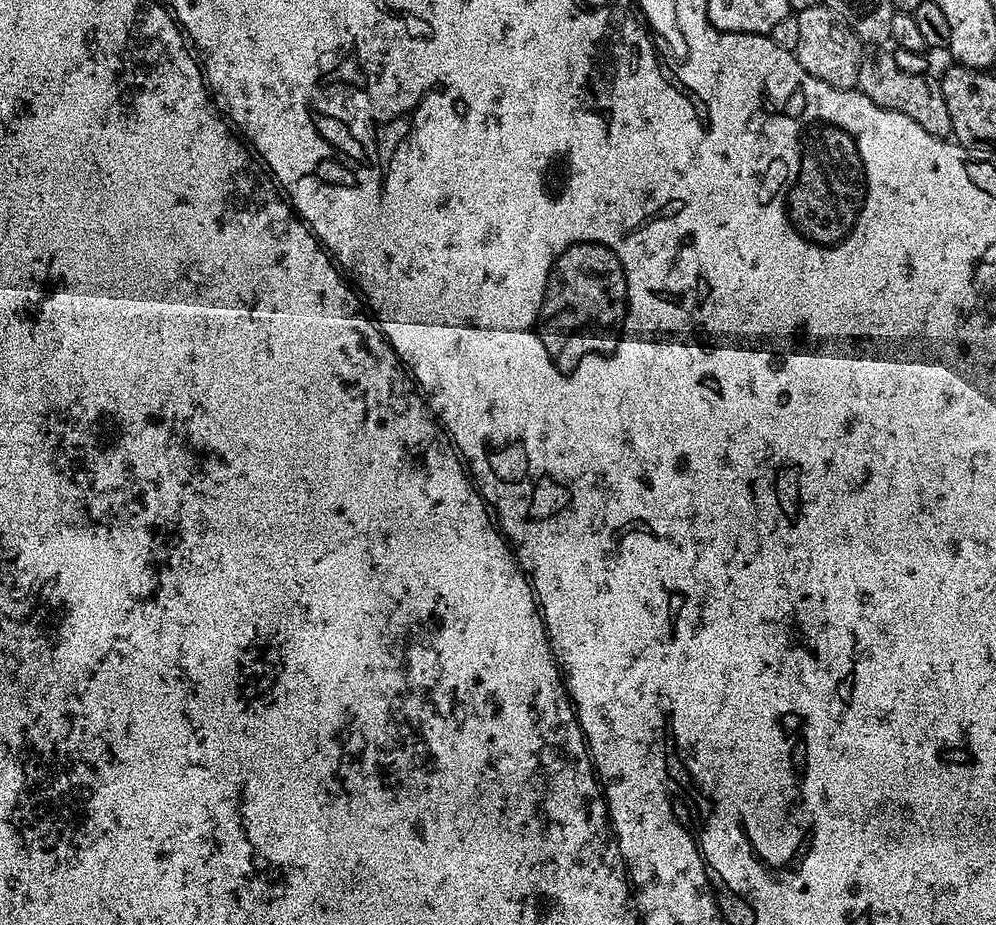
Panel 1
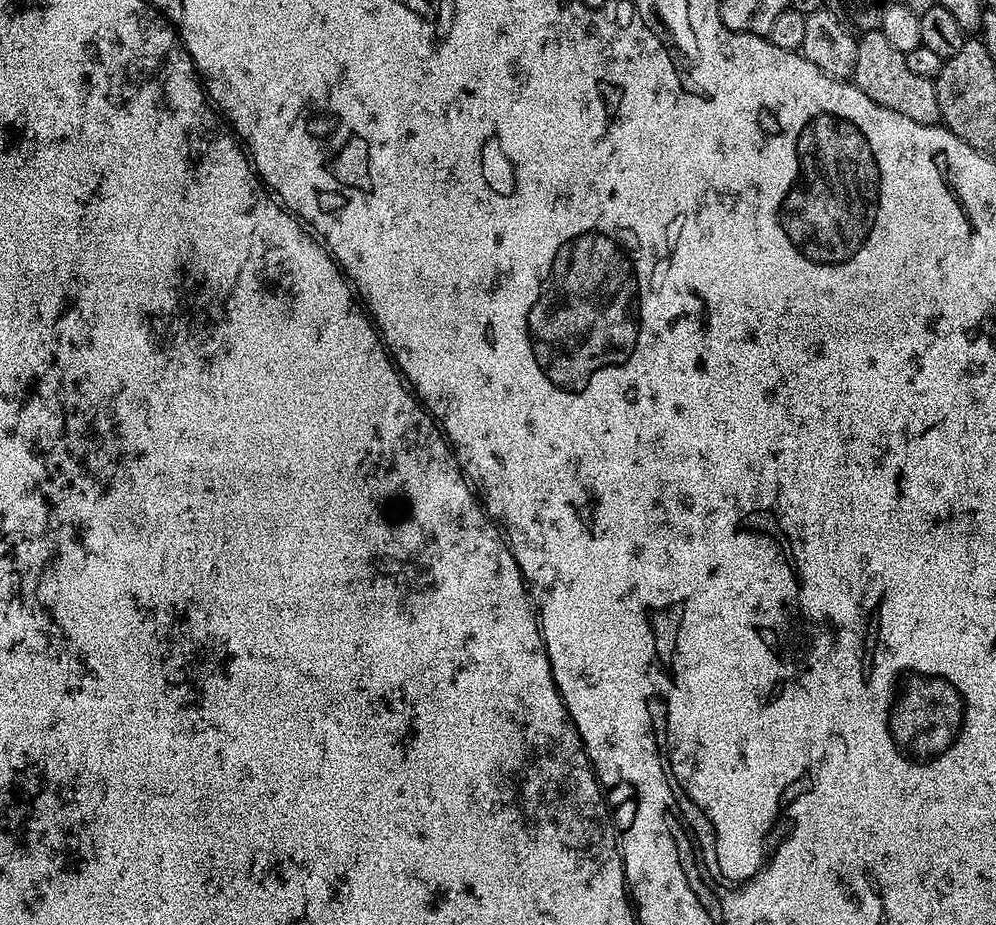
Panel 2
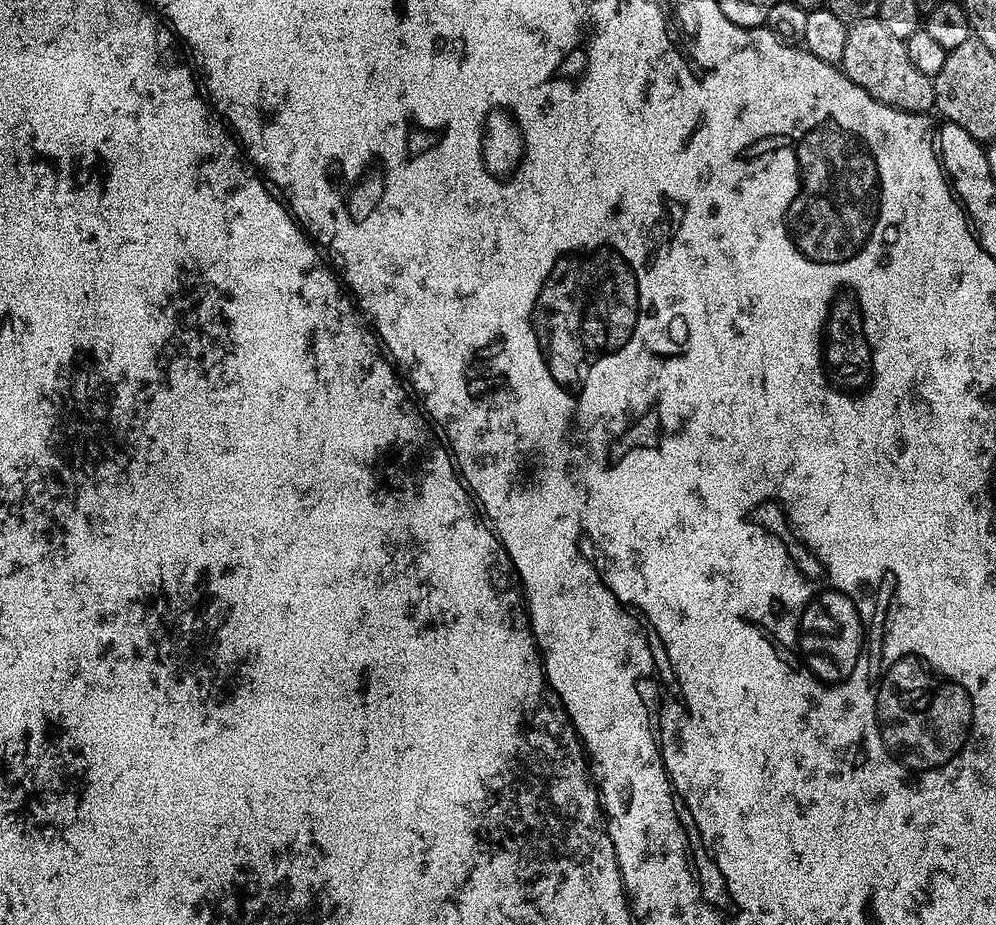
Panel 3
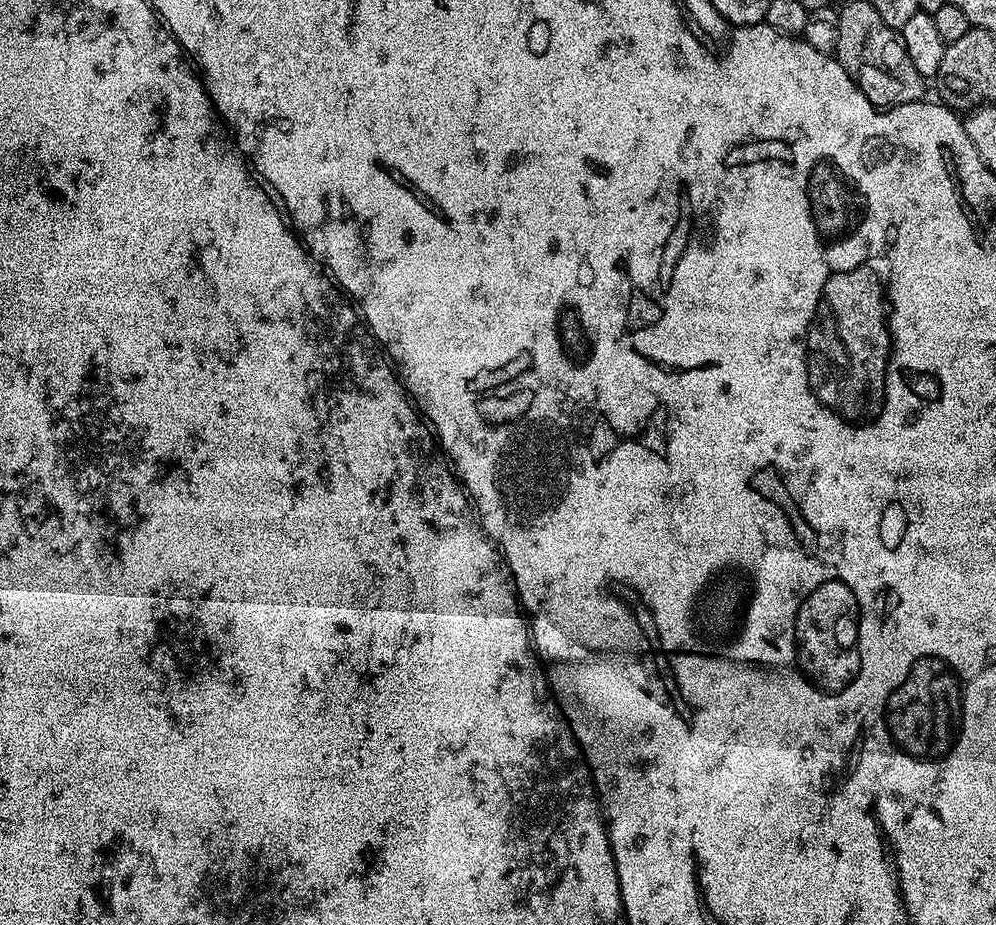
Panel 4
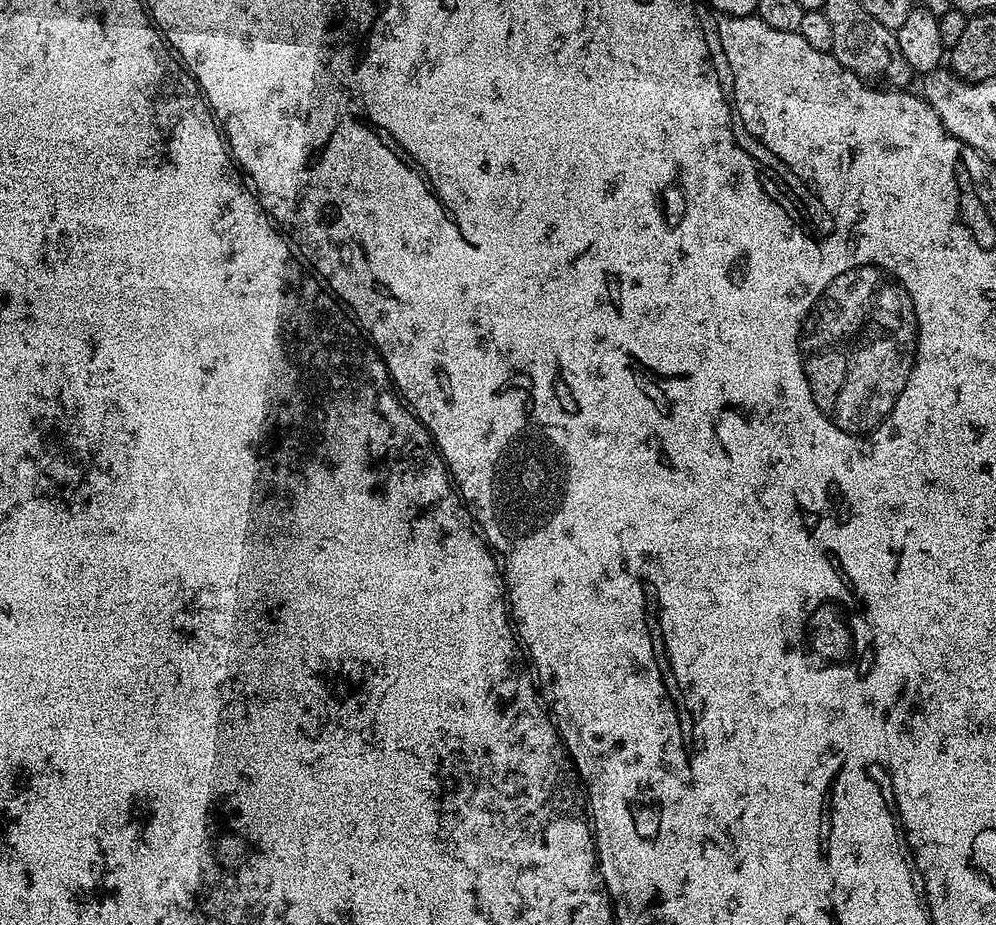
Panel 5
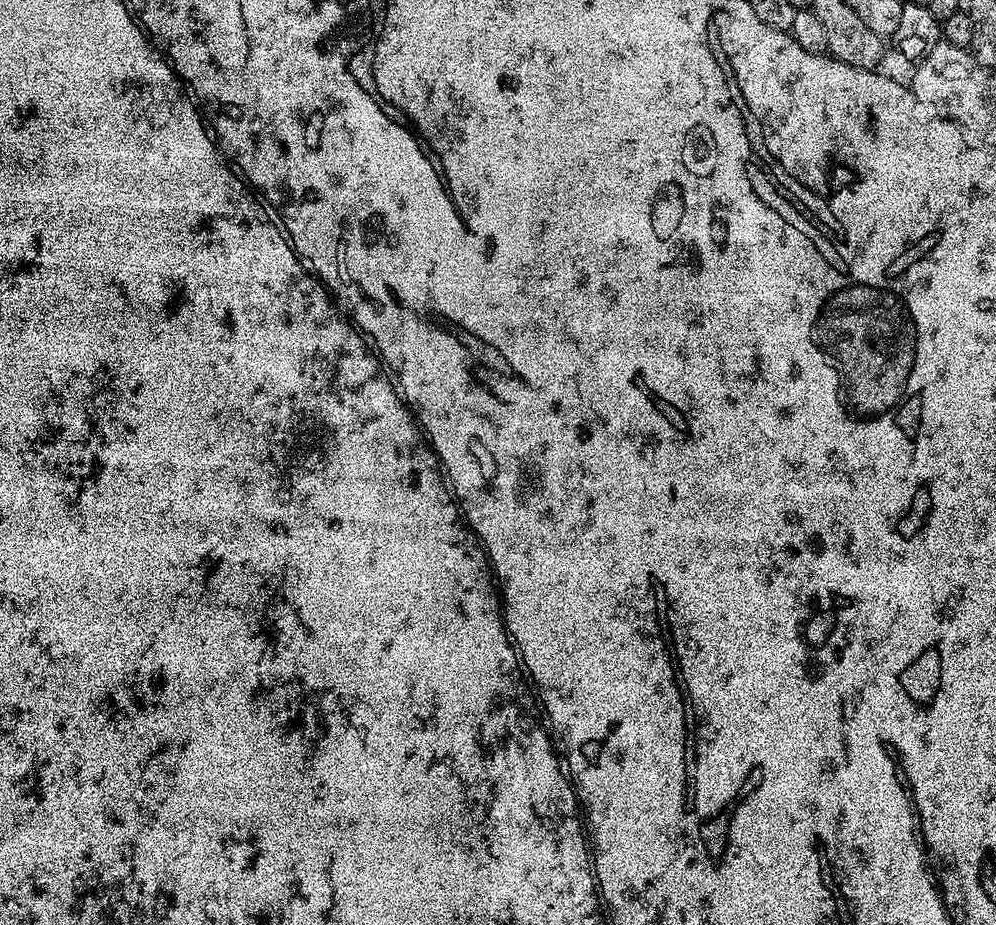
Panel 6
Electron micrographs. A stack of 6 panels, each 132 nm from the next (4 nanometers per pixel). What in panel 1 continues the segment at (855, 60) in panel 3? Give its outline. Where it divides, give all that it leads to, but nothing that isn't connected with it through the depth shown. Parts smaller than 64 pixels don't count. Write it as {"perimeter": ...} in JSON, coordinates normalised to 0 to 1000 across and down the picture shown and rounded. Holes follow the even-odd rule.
{"perimeter":[[[899,59],[876,61],[867,63],[861,76],[859,95],[873,106],[882,115],[890,119],[898,119],[902,123],[910,123],[910,128],[918,128],[930,145],[938,145],[945,149],[956,147],[954,119],[950,119],[950,106],[946,106],[946,97],[939,85],[932,86],[931,81],[914,80],[902,71]]]}

